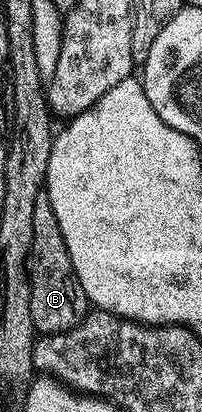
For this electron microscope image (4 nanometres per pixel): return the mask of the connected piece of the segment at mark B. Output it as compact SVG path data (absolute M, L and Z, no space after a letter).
M46 192L37 195L33 210L33 243L27 262L27 274L31 280L29 311L33 315L36 334L64 333L87 316L89 302L77 279L77 271L73 271L73 259L69 259L65 235L61 235L61 223L57 223L57 215L53 215L51 200L47 198Z

